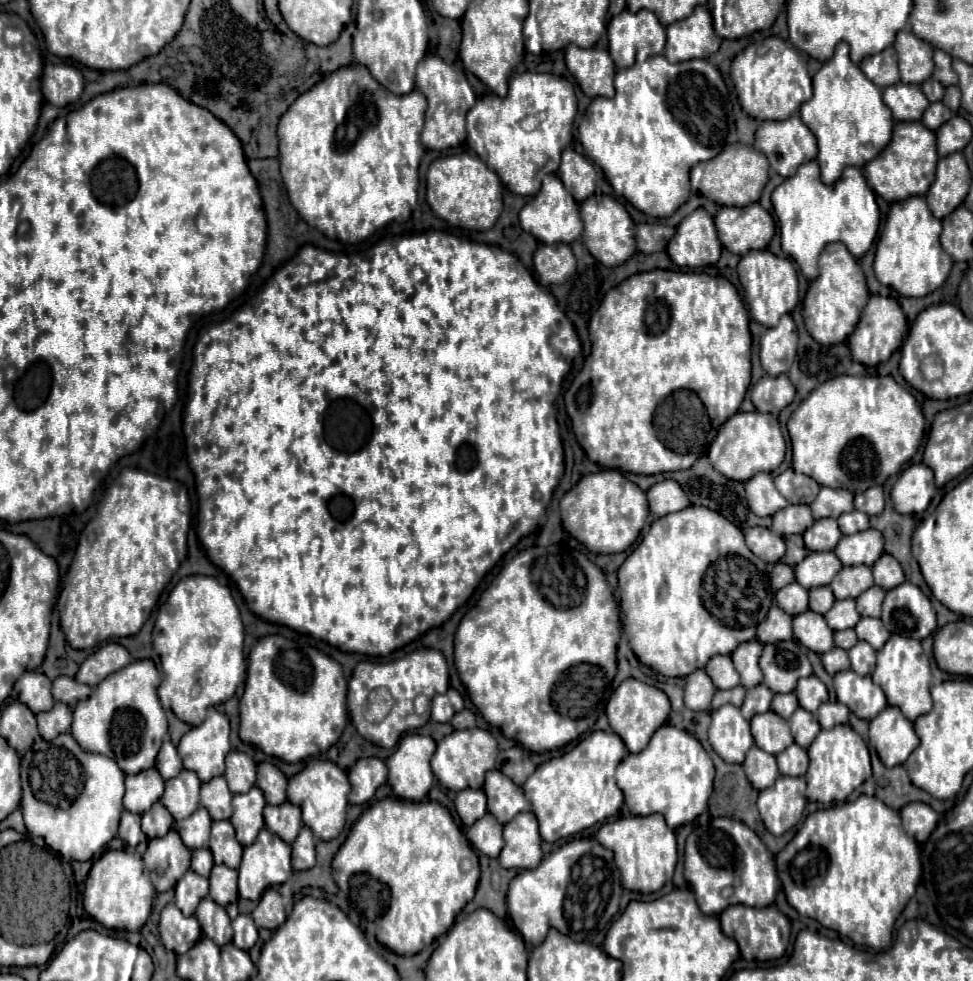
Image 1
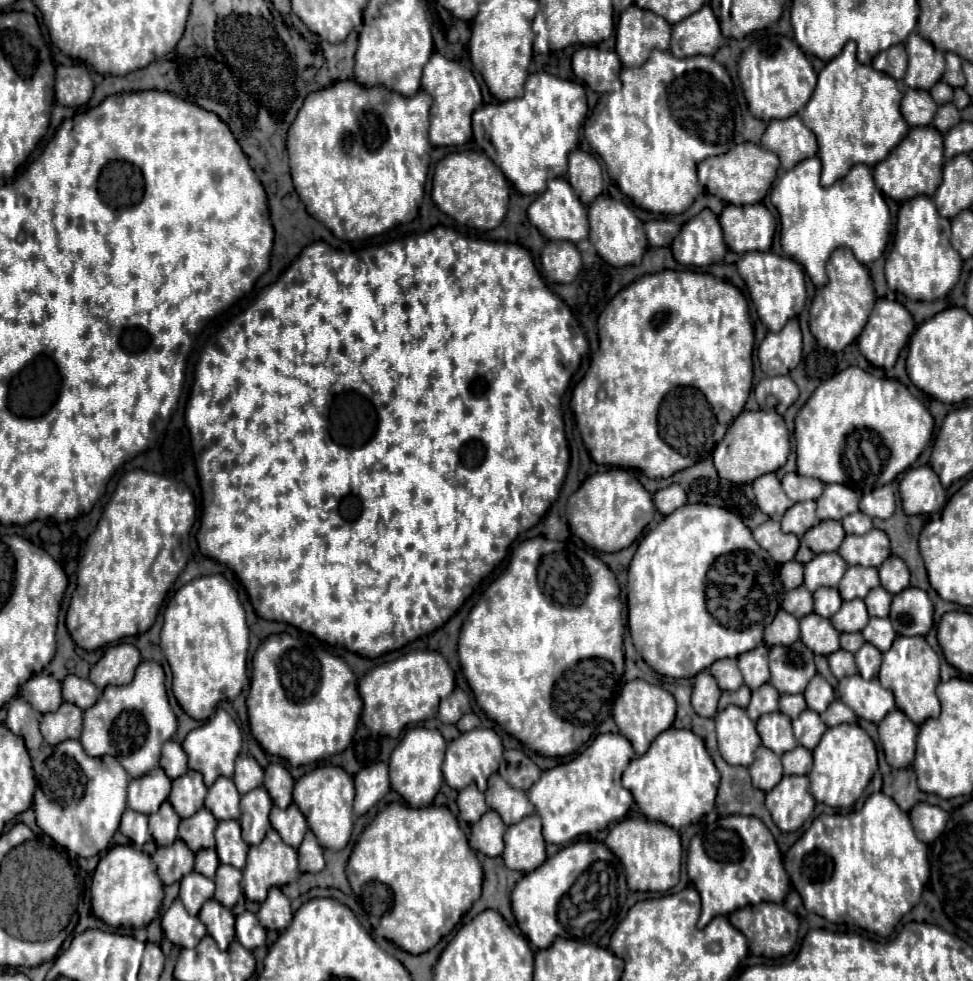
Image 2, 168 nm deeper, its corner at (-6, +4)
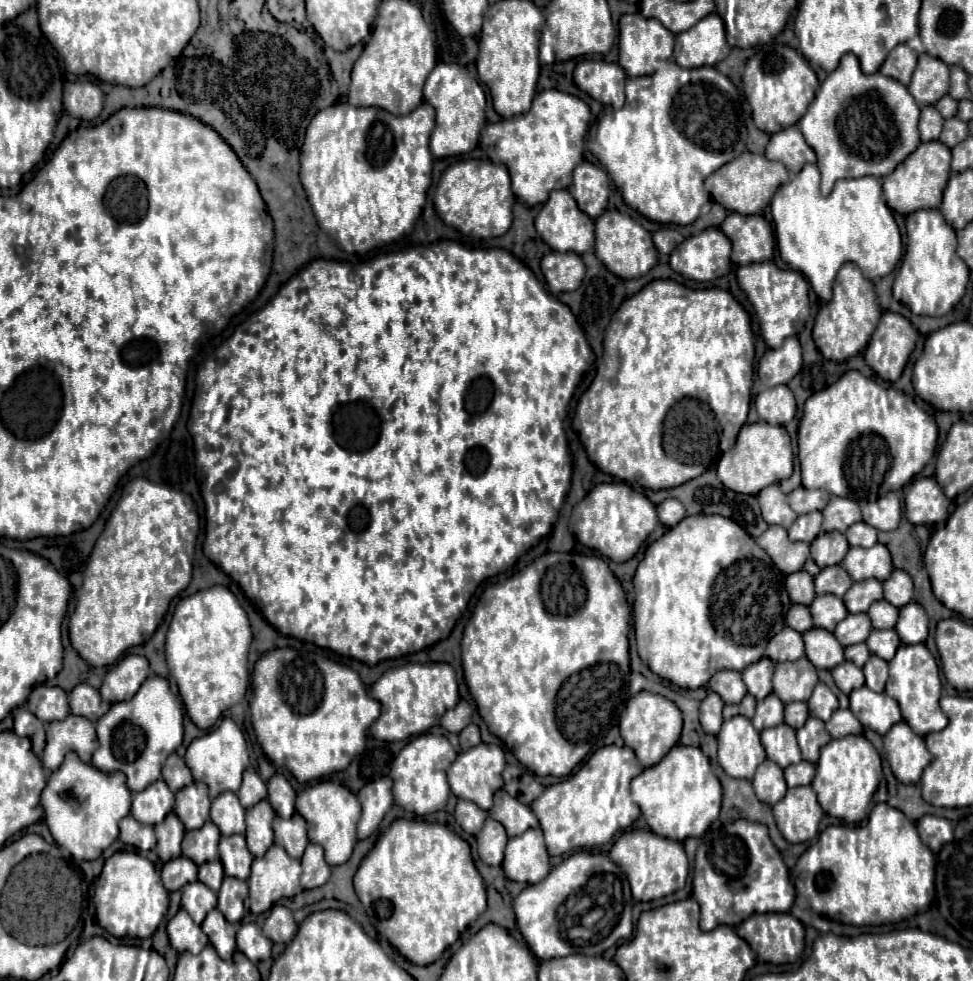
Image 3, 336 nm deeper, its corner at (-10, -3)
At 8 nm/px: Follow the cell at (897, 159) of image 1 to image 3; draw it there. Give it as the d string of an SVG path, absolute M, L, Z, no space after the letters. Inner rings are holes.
M941 141L921 143L895 171L883 177L883 197L887 205L903 215L909 215L917 209L939 207L947 179L949 179L949 163L951 163L951 149L945 147Z

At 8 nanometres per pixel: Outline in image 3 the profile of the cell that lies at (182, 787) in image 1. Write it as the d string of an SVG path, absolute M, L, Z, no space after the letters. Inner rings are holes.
M191 783L191 787L183 787L175 795L175 815L183 821L185 829L199 829L209 819L209 805L211 799L207 795L205 783Z

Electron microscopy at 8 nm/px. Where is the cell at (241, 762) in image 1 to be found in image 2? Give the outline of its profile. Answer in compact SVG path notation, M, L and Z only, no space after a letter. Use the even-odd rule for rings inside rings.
M241 754L239 760L235 762L233 782L241 794L247 794L253 788L259 788L263 784L263 768L257 764L253 756Z

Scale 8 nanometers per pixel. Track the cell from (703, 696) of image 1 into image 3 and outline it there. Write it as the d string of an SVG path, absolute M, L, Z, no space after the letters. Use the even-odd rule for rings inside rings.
M709 691L707 697L701 701L699 721L701 721L701 727L705 729L705 733L713 733L713 735L719 733L721 723L723 723L723 717L721 717L723 705L725 705L723 699L719 699L719 695L715 695L713 691Z

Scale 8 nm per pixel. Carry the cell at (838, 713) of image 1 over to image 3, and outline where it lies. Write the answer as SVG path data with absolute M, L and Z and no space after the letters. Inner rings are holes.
M837 709L835 715L825 723L825 727L833 739L843 737L843 735L851 735L851 733L855 733L855 735L863 733L863 725L849 709Z

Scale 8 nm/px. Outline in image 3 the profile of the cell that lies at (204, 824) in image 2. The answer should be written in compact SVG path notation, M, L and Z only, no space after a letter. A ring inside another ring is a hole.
M207 821L203 827L199 827L199 831L187 831L183 837L183 855L193 859L197 865L207 863L207 861L217 861L219 859L219 851L217 851L217 843L219 843L219 829Z

